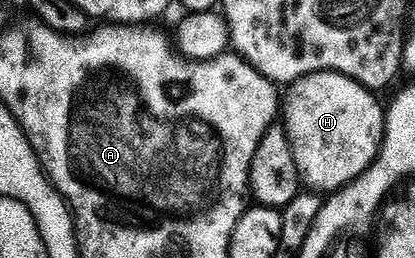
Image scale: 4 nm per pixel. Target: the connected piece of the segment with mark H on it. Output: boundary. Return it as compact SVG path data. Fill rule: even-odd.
M332 72L308 74L288 87L289 95L283 98L283 124L289 132L297 167L304 185L313 192L336 192L357 179L377 159L385 141L385 116L383 106L377 103L378 95L353 78Z

